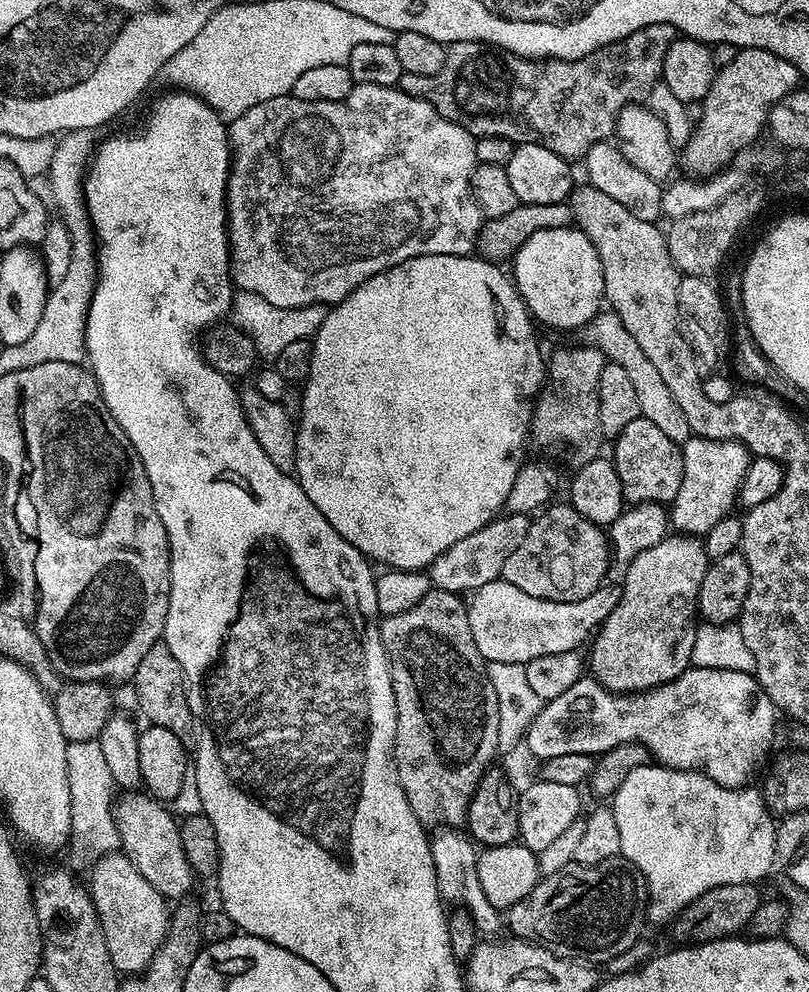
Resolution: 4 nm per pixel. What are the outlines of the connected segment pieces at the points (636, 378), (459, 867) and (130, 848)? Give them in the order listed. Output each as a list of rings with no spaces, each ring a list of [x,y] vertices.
[[[601,310],[596,313],[592,323],[587,325],[586,332],[592,335],[591,343],[600,351],[607,363],[622,366],[622,370],[630,374],[630,379],[634,382],[634,390],[638,390],[641,416],[654,422],[676,444],[683,445],[687,438],[692,436],[690,422],[686,422],[686,414],[678,410],[678,402],[674,402],[666,382],[662,382],[662,377],[658,375],[656,367],[650,363],[650,358],[642,354],[638,342],[634,342],[634,338],[630,338],[630,332],[622,326],[622,320],[610,310]]]
[[[452,826],[441,827],[435,833],[437,836],[431,837],[432,857],[436,867],[436,881],[440,898],[449,905],[467,912],[469,918],[476,923],[477,933],[496,932],[502,928],[502,916],[498,909],[490,904],[489,899],[482,892],[481,883],[478,882],[477,845],[463,831],[455,832],[454,829],[455,827]]]
[[[136,792],[121,795],[114,804],[116,829],[120,835],[123,855],[128,857],[138,874],[142,874],[142,878],[146,878],[146,882],[150,882],[150,886],[154,886],[154,890],[158,890],[158,894],[162,894],[165,900],[183,901],[187,897],[184,895],[192,888],[194,873],[186,850],[182,848],[180,824],[169,809],[169,813],[164,809],[167,807],[161,801],[148,794],[138,795]]]

